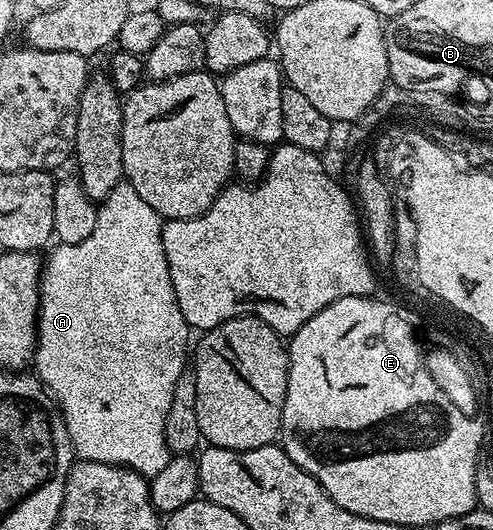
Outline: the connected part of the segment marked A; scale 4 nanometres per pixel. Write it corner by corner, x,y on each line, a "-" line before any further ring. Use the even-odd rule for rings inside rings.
123,182
98,204
96,226
84,242
49,249
42,269
38,346
32,361
33,371
62,410
75,457
130,468
147,478
160,474
172,455
166,444
168,410
176,382
188,368
186,343
192,335
176,302
164,254
163,223
164,217

